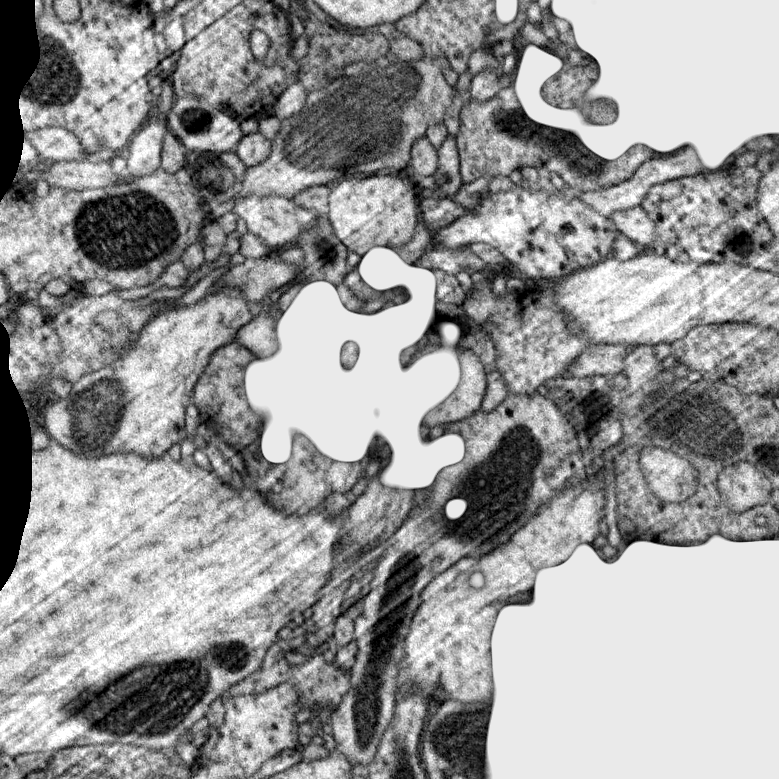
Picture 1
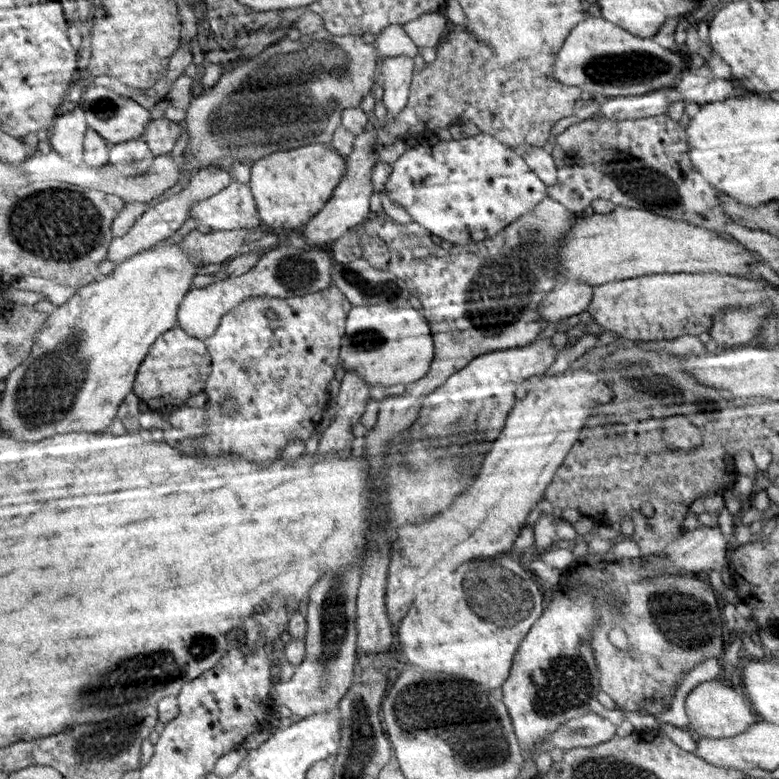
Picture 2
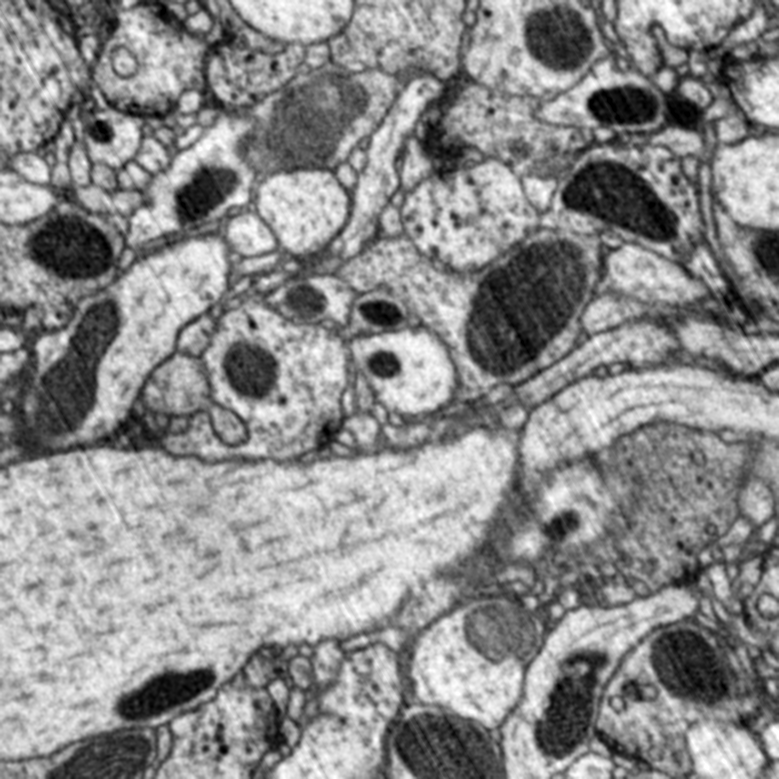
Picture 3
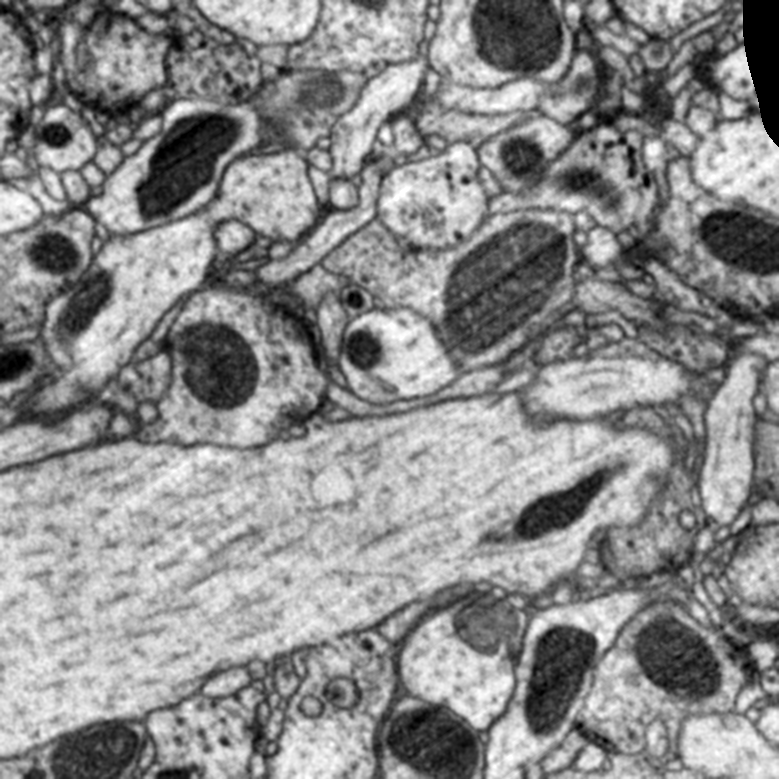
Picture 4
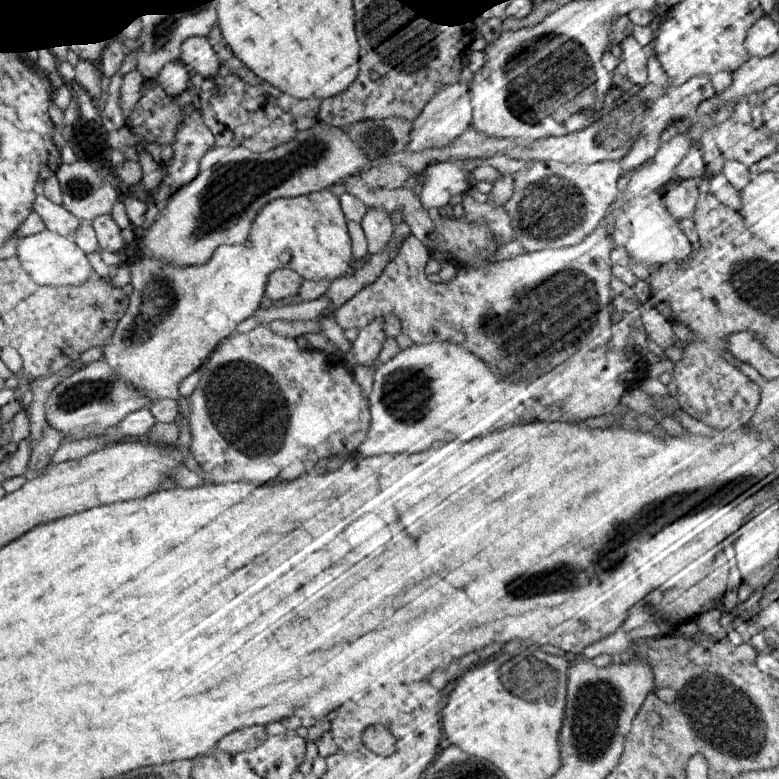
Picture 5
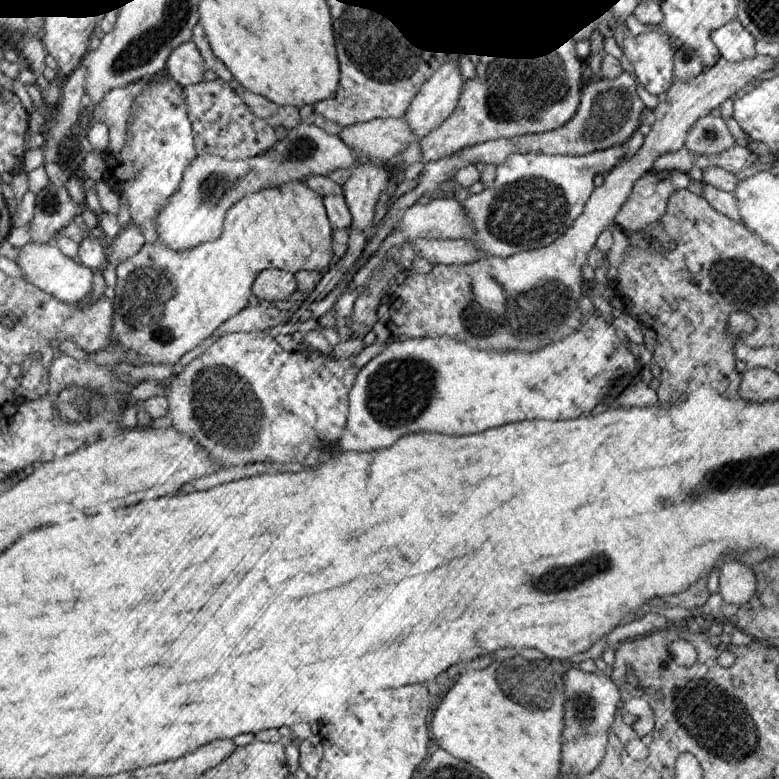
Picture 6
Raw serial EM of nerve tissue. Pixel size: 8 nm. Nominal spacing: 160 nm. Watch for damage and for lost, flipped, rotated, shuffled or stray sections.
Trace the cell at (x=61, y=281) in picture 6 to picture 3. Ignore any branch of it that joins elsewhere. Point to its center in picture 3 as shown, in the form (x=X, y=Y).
(x=2, y=194)

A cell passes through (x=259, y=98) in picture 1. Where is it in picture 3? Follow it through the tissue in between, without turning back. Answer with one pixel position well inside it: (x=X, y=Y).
(x=174, y=61)

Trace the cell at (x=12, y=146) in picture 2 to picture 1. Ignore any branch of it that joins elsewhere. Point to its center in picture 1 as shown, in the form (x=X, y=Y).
(x=59, y=145)

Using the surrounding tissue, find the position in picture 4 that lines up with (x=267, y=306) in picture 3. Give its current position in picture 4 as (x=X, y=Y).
(x=236, y=302)

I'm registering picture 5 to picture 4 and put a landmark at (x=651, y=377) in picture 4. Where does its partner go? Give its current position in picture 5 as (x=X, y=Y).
(x=684, y=422)

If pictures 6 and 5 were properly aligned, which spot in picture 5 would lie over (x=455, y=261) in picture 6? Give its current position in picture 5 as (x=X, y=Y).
(x=477, y=261)

